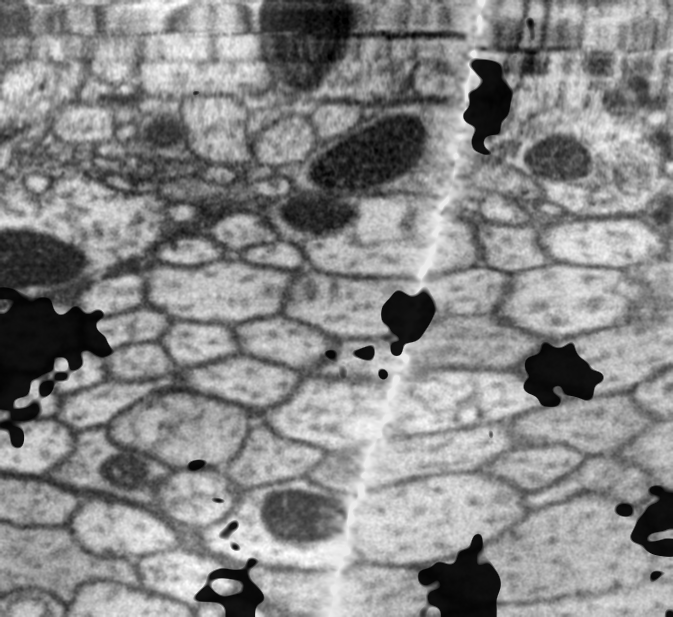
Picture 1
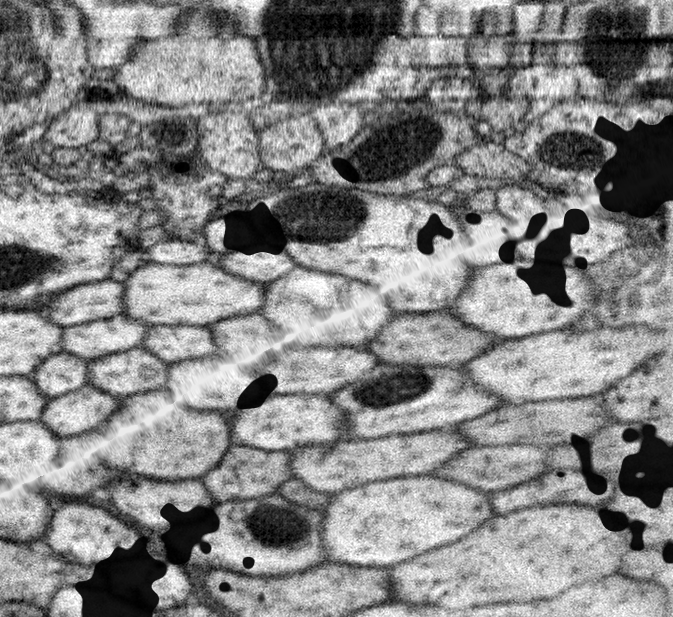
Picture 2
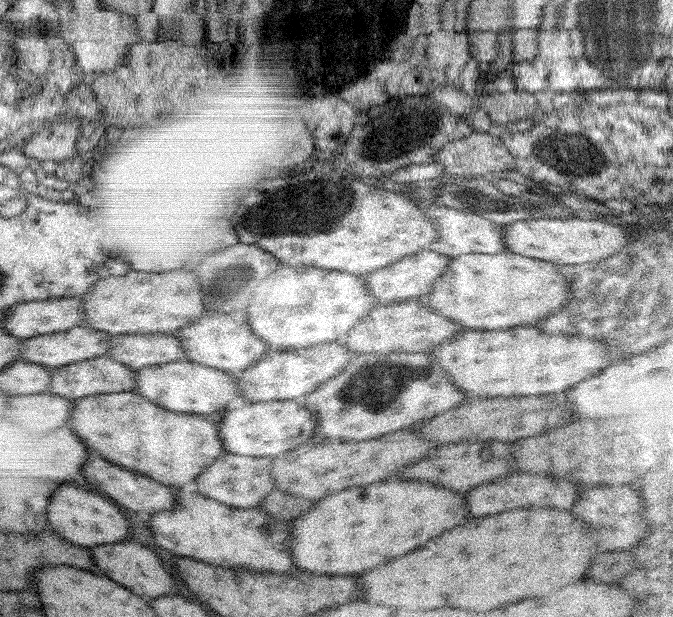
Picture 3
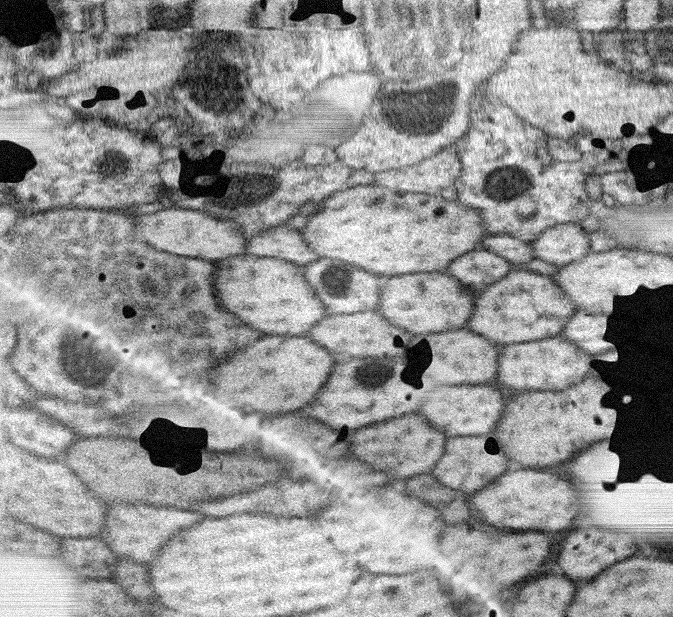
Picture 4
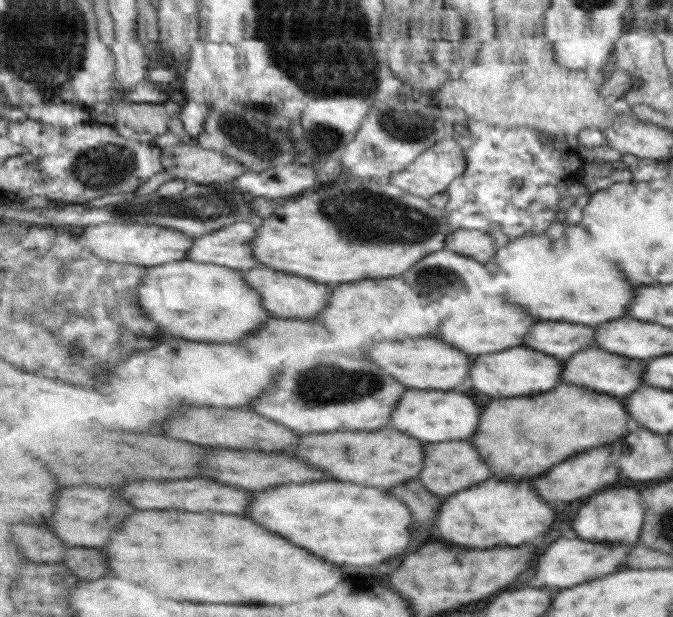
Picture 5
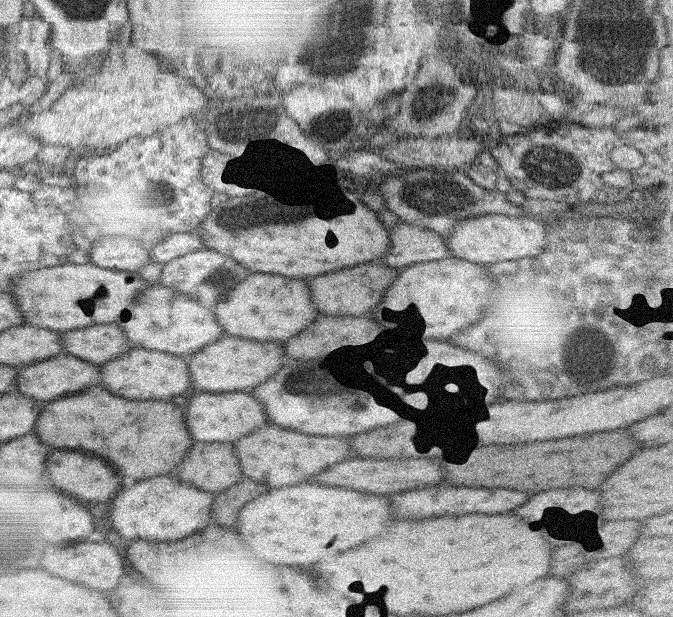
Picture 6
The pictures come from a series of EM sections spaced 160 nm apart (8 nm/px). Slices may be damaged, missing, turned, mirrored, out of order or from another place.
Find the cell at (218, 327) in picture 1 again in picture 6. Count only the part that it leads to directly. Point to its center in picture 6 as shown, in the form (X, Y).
(96, 344)

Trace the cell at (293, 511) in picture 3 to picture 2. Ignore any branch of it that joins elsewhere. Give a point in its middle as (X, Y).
(292, 490)

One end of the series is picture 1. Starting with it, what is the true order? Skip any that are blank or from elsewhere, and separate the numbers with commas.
1, 2, 3, 5, 6, 4

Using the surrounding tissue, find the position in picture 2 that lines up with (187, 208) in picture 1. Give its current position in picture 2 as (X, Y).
(192, 211)

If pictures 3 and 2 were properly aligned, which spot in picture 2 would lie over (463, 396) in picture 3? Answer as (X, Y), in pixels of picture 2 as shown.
(457, 409)

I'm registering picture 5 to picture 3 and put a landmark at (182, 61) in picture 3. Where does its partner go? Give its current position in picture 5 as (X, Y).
(478, 60)

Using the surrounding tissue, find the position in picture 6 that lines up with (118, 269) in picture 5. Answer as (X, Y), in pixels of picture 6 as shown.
(541, 267)

